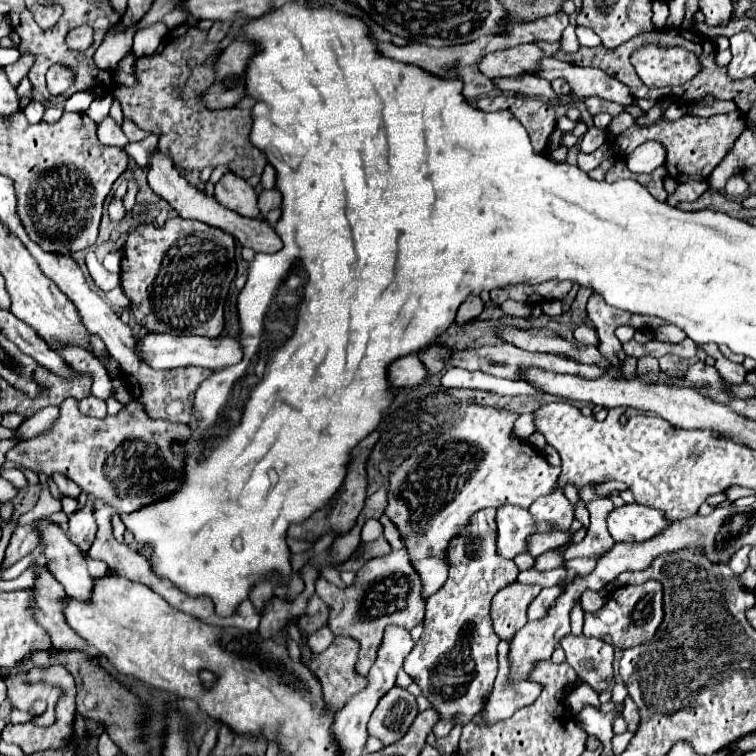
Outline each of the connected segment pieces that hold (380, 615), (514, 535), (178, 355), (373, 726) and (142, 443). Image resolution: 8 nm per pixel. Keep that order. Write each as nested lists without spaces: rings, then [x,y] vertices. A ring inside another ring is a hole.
[[[394,550],[386,558],[374,558],[358,570],[356,580],[348,588],[338,588],[334,584],[316,584],[316,594],[330,606],[330,630],[334,636],[350,636],[360,642],[358,672],[368,674],[376,660],[382,644],[382,632],[386,626],[396,624],[404,630],[412,630],[424,622],[424,600],[422,582],[412,566],[406,550]]]
[[[502,506],[496,514],[498,524],[498,554],[504,558],[514,558],[526,552],[526,536],[536,530],[534,520],[528,510],[518,506]]]
[[[150,332],[136,342],[136,354],[142,362],[156,370],[182,368],[182,366],[202,366],[208,370],[220,370],[242,360],[242,350],[236,338],[202,338],[202,336],[174,336],[174,334],[156,334]]]
[[[394,686],[378,700],[368,722],[368,736],[378,738],[384,746],[392,744],[408,732],[416,716],[416,696],[412,696],[406,688]]]
[[[66,398],[60,404],[58,422],[44,436],[16,444],[6,454],[6,460],[12,458],[14,464],[20,464],[20,468],[34,470],[36,474],[44,472],[48,478],[64,474],[88,496],[98,498],[124,514],[134,512],[138,506],[146,506],[146,502],[154,502],[180,486],[182,460],[172,456],[170,444],[174,438],[186,440],[190,430],[192,428],[188,424],[150,418],[146,408],[136,400],[126,404],[116,416],[96,420],[80,414],[74,398]]]

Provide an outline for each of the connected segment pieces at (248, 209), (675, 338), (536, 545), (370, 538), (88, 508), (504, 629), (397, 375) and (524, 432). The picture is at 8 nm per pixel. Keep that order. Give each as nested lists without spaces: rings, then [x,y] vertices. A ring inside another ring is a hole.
[[[228,172],[220,178],[220,182],[214,186],[214,198],[222,206],[238,212],[240,216],[260,218],[258,206],[256,206],[256,198],[258,198],[256,190],[234,172]]]
[[[664,324],[660,328],[654,328],[652,330],[652,336],[656,340],[664,340],[664,342],[682,342],[686,338],[686,334],[682,334],[682,330],[678,330],[672,324]]]
[[[552,532],[552,534],[532,534],[528,538],[528,554],[532,556],[540,556],[550,548],[562,546],[566,544],[570,538],[568,532]]]
[[[368,520],[362,528],[362,542],[374,542],[376,538],[380,538],[384,532],[384,526],[380,524],[380,520]]]
[[[90,498],[82,510],[70,514],[68,534],[70,534],[70,538],[74,538],[74,544],[78,544],[82,552],[86,552],[96,538],[96,530],[98,530],[98,526],[96,526],[96,518],[94,518],[94,500]]]
[[[514,582],[510,588],[500,590],[494,596],[492,618],[494,630],[498,630],[500,638],[506,638],[510,642],[510,638],[520,630],[520,624],[526,624],[526,610],[538,594],[538,586]]]
[[[416,354],[398,358],[396,362],[392,362],[388,370],[388,382],[394,388],[416,388],[426,384],[428,378],[430,378],[428,368]]]
[[[524,414],[524,416],[520,416],[520,418],[514,422],[512,432],[514,432],[518,438],[528,440],[528,436],[534,432],[534,424],[532,424],[532,420],[534,420],[532,414]]]

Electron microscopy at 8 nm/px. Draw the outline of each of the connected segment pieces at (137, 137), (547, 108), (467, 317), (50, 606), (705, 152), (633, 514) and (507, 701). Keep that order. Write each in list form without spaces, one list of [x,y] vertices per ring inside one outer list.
[[[124,118],[124,124],[122,124],[122,130],[124,130],[124,134],[128,136],[130,142],[140,142],[140,140],[144,140],[146,136],[150,136],[150,132],[138,128],[134,122],[130,122],[130,120],[126,120],[126,118]]]
[[[494,96],[494,98],[480,98],[476,106],[484,112],[496,112],[496,110],[510,110],[516,120],[528,130],[532,146],[536,152],[544,154],[548,150],[548,138],[552,130],[556,128],[554,108],[550,102],[540,98],[528,98],[528,96]]]
[[[468,298],[468,300],[466,300],[466,302],[460,306],[460,310],[458,310],[456,324],[458,324],[458,326],[464,326],[466,322],[470,322],[470,320],[478,318],[478,316],[482,314],[480,310],[484,310],[482,300],[480,300],[480,298]]]
[[[46,568],[36,570],[36,582],[32,586],[32,594],[34,594],[34,600],[30,604],[30,612],[34,614],[34,620],[50,634],[54,648],[78,648],[90,656],[98,656],[64,622],[62,598],[66,598],[66,592],[62,590],[62,584],[56,582],[56,578]]]
[[[740,110],[730,114],[716,114],[710,118],[700,118],[686,114],[680,120],[658,120],[650,126],[632,126],[626,132],[622,132],[614,142],[614,154],[628,156],[636,146],[640,146],[646,140],[656,140],[666,148],[666,170],[668,176],[676,182],[704,182],[710,178],[712,170],[730,154],[738,134],[746,128],[746,118],[740,114]]]
[[[624,504],[606,516],[608,532],[616,542],[642,542],[658,534],[670,522],[660,510],[650,510],[640,504]]]
[[[501,640],[498,645],[498,673],[494,682],[494,690],[490,692],[490,698],[486,702],[486,706],[476,714],[476,718],[472,720],[472,724],[494,724],[500,720],[510,718],[516,710],[532,704],[540,692],[542,692],[542,684],[538,682],[518,682],[518,684],[508,683],[509,662],[508,662],[509,643]]]

